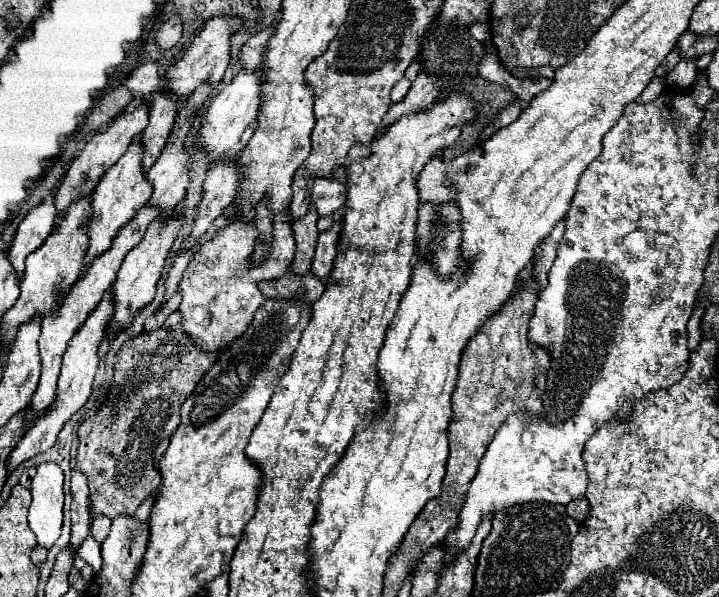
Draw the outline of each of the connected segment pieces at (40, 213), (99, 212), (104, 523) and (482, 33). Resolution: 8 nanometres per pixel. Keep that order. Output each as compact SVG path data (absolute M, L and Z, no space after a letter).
M41 202L39 206L31 208L25 220L19 224L17 234L9 248L9 260L19 278L23 276L27 254L37 250L45 242L45 238L53 230L53 224L55 224L55 204L53 202Z
M135 138L135 142L131 142L127 154L123 154L123 158L119 158L119 162L113 164L103 174L99 184L95 186L93 212L91 212L91 220L87 224L87 228L89 228L89 250L87 250L87 256L85 256L85 266L89 266L89 262L97 254L105 252L111 246L111 240L117 236L119 228L125 226L135 216L135 212L151 198L151 182L147 182L143 162L139 162L139 158L143 158L143 142L139 142L139 138Z
M95 518L93 520L93 526L91 526L91 532L93 532L93 536L99 542L103 542L105 536L107 536L107 532L109 532L109 526L111 526L111 520L109 518Z
M489 20L471 24L469 32L471 32L471 34L473 34L473 38L479 42L485 42L485 40L489 40L489 38L491 38L491 26L489 26Z

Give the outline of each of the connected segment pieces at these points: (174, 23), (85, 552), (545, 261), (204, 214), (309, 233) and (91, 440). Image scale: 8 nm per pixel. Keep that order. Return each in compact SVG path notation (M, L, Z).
M171 18L169 22L165 22L161 26L161 30L157 32L157 38L155 42L161 46L161 48L171 48L179 42L181 38L181 20L179 18Z
M89 532L89 536L87 536L87 542L83 542L83 546L79 546L77 554L79 554L89 566L93 566L93 572L95 572L95 574L101 570L101 564L103 564L103 560L101 560L101 544L91 536L91 532Z
M559 222L555 226L555 230L549 234L549 238L543 240L543 244L537 248L535 258L533 258L533 274L537 276L537 282L541 284L541 290L547 286L547 272L553 266L559 242L563 240L563 230L565 230L565 222Z
M231 158L231 162L215 162L207 178L203 182L203 200L199 204L199 212L195 216L195 226L191 236L181 248L193 246L193 242L209 228L209 224L223 212L225 206L229 206L235 200L235 162L239 158Z
M311 206L303 218L293 220L293 236L297 242L297 250L291 266L295 274L305 274L311 270L311 258L315 256L315 242L319 238L317 218L319 216L315 214L315 206Z
M179 310L169 314L165 324L155 330L145 330L137 336L131 336L115 354L115 374L107 394L107 400L101 408L85 418L79 426L79 450L77 450L77 468L89 480L89 500L93 504L93 514L107 514L115 518L119 514L133 514L137 506L161 486L159 470L153 466L153 450L161 444L163 438L169 438L179 426L179 408L187 396L195 390L201 376L217 360L219 354L201 352L199 346L183 334Z

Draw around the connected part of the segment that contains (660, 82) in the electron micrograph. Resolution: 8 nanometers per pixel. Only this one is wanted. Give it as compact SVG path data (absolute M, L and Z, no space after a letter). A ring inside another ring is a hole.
M653 78L649 84L647 84L647 88L643 90L643 94L641 94L641 98L637 98L637 102L645 102L645 100L655 100L659 94L661 94L661 90L663 90L663 86L665 86L665 78Z

